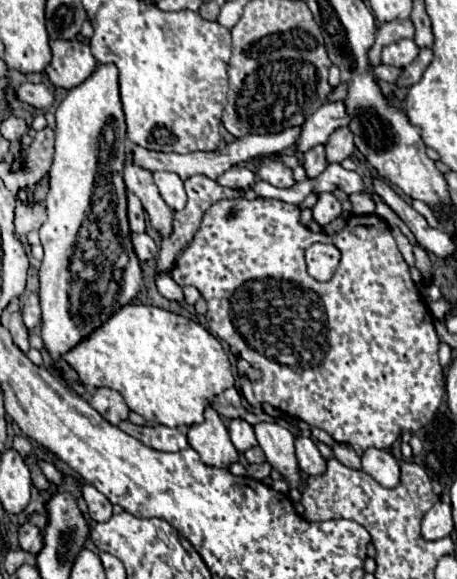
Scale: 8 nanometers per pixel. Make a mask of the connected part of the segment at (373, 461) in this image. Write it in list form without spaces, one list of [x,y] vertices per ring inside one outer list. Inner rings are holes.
[[[369,447],[361,455],[363,471],[369,473],[373,479],[377,479],[385,487],[395,487],[399,483],[399,465],[393,455],[389,455],[383,449]]]

